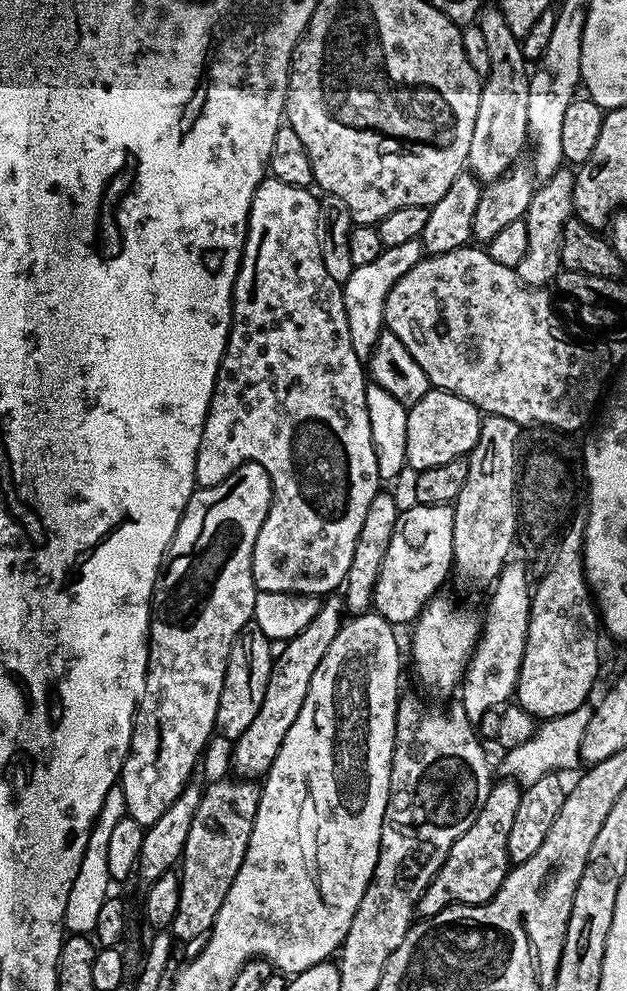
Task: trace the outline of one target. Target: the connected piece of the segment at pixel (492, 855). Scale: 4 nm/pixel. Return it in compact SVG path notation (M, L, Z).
M504 778L493 783L486 798L486 804L482 807L478 818L474 819L474 824L460 838L454 841L450 852L442 862L441 868L433 876L433 880L426 886L425 892L416 903L415 915L420 918L430 917L438 914L442 910L456 904L482 904L495 894L502 886L502 882L508 876L510 861L508 851L506 850L506 838L510 834L510 825L514 822L514 814L518 811L518 802L520 801L521 785L513 782L511 779Z

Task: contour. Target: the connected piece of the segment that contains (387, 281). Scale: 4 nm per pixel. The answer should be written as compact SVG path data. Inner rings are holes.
M420 239L398 246L384 247L382 254L378 254L374 262L366 262L366 266L353 268L350 278L346 278L342 287L346 306L346 322L350 326L350 346L354 346L354 354L358 354L360 361L367 361L381 332L385 331L384 311L390 290L394 290L398 278L402 278L402 274L410 271L419 260L424 259L425 255L424 243Z

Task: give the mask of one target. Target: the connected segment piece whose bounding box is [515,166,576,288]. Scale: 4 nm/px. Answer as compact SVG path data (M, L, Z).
M561 166L549 180L543 181L537 187L536 193L530 198L530 206L524 211L522 219L529 231L529 242L526 254L518 261L516 276L526 286L543 288L551 285L562 271L560 262L560 247L563 242L563 232L568 220L573 219L574 182L576 177L573 169Z

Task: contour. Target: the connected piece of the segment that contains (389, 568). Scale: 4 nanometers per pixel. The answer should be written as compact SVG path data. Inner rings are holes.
M447 504L422 506L401 512L390 538L390 550L382 562L378 582L372 591L372 608L394 626L411 625L432 598L441 590L444 579L453 571L452 543L454 514Z

